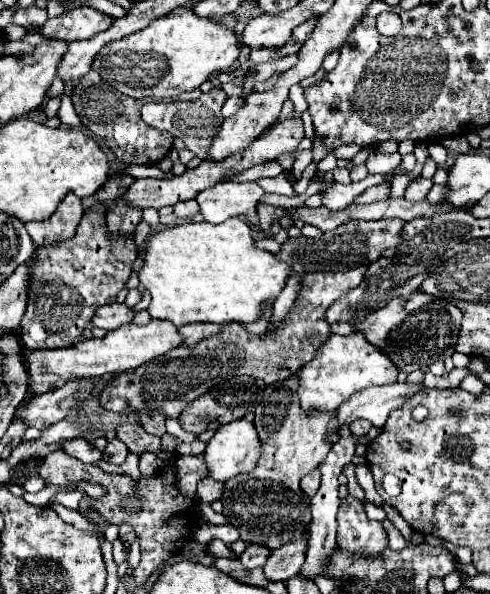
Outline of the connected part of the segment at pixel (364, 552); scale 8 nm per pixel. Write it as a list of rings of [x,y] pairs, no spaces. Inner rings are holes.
[[[347,495],[341,499],[339,505],[339,531],[337,531],[337,549],[361,555],[361,557],[373,557],[387,549],[389,539],[379,521],[371,521],[365,515],[363,503],[355,497]]]

